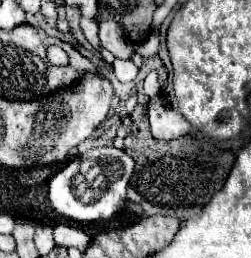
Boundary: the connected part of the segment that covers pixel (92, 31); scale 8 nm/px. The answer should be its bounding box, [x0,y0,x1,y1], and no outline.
[80,18,102,50]

